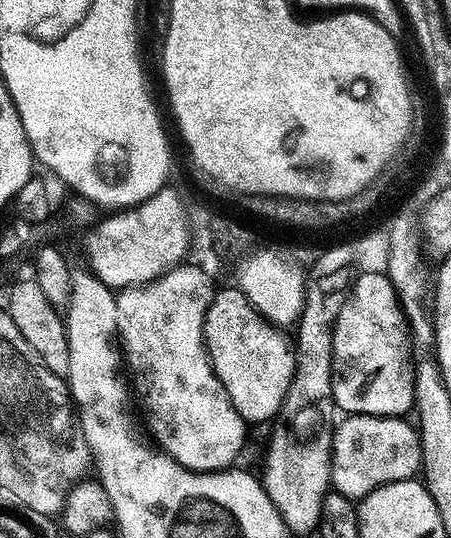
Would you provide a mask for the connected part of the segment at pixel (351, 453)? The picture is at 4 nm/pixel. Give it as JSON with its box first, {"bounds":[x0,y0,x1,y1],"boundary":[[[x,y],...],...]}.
{"bounds":[330,415,422,502],"boundary":[[[347,415],[337,421],[334,430],[334,446],[330,449],[330,482],[333,491],[350,500],[360,502],[372,490],[385,484],[413,480],[422,466],[422,443],[417,427],[409,419],[400,416],[355,416]]]}

